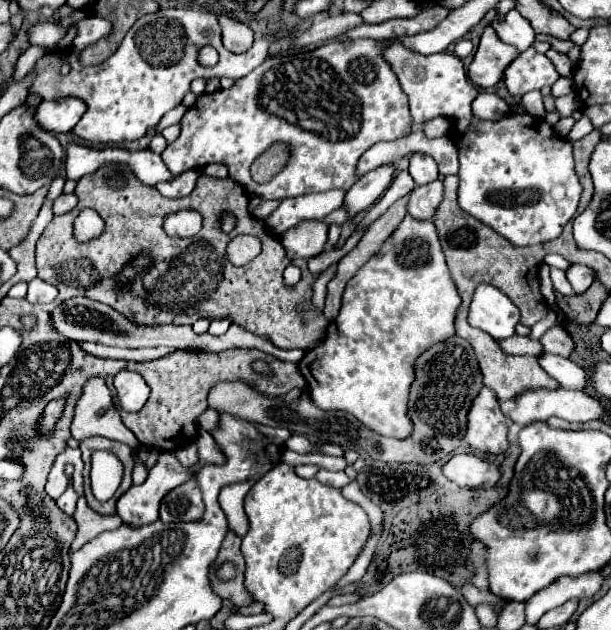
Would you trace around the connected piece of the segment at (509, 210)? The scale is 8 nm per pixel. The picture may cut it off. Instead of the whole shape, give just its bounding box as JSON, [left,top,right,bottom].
[383,43,581,245]

